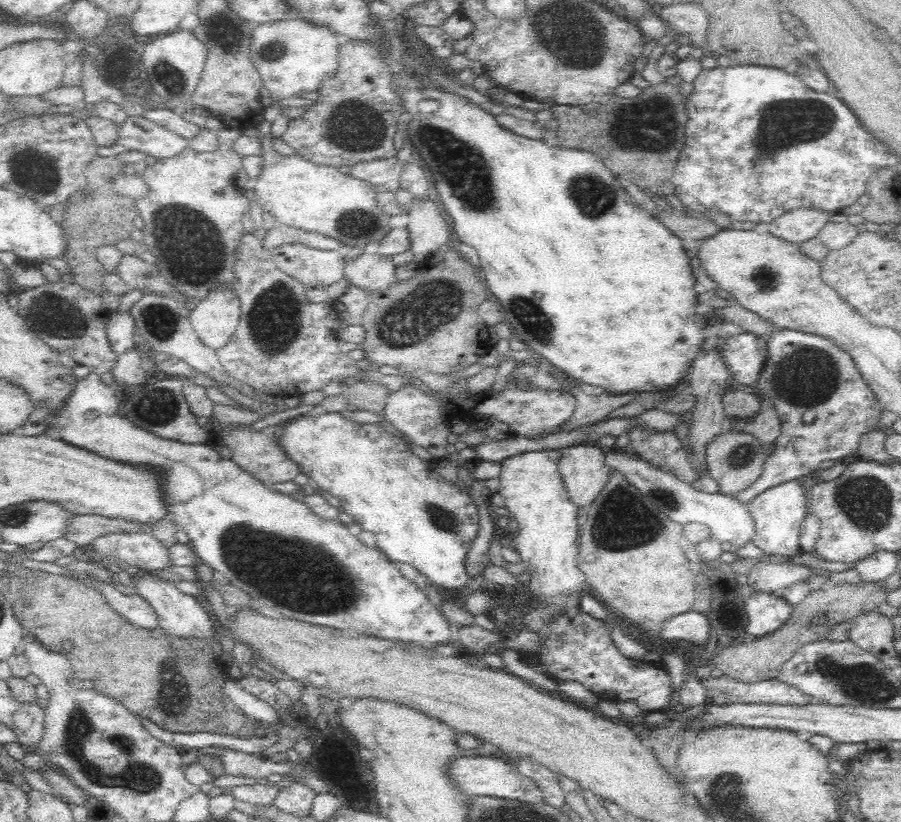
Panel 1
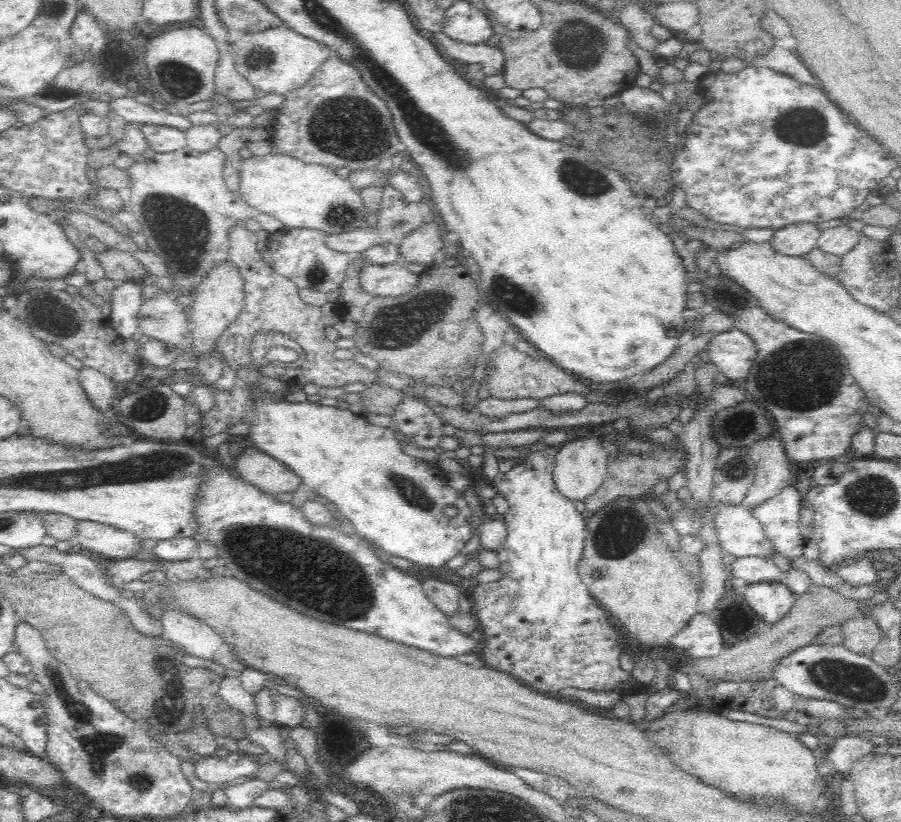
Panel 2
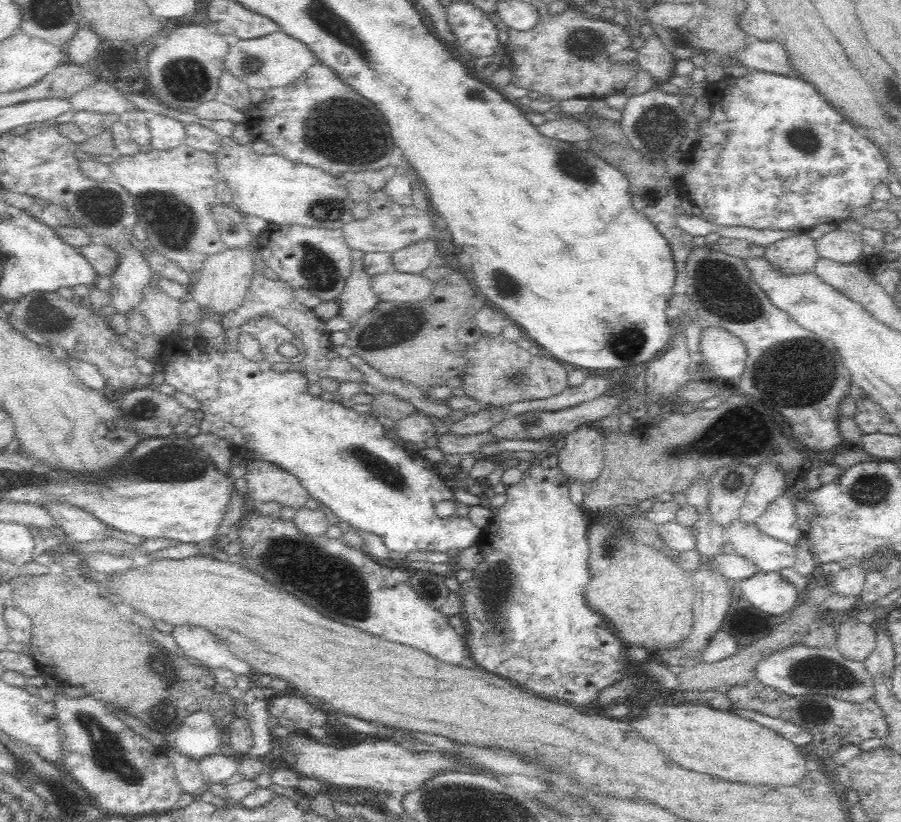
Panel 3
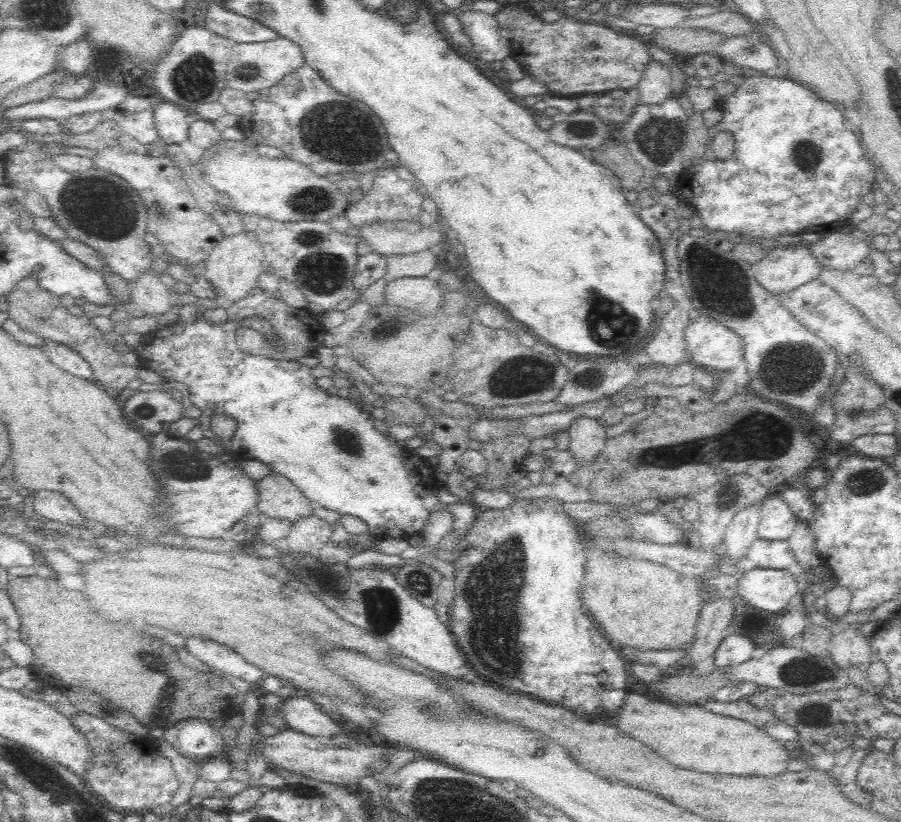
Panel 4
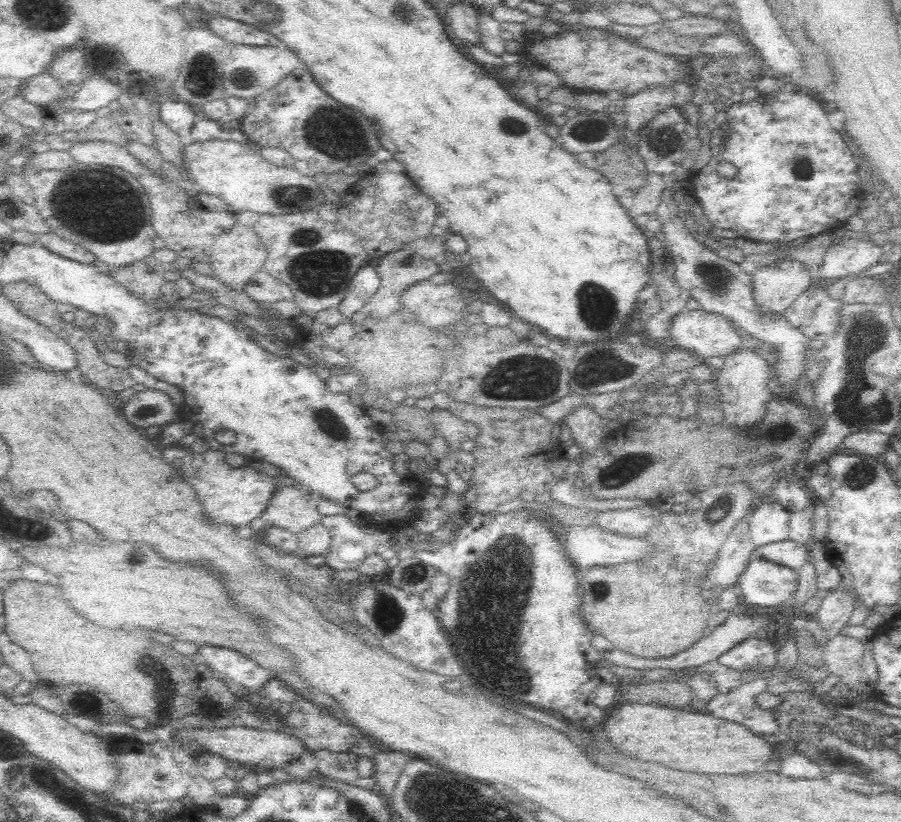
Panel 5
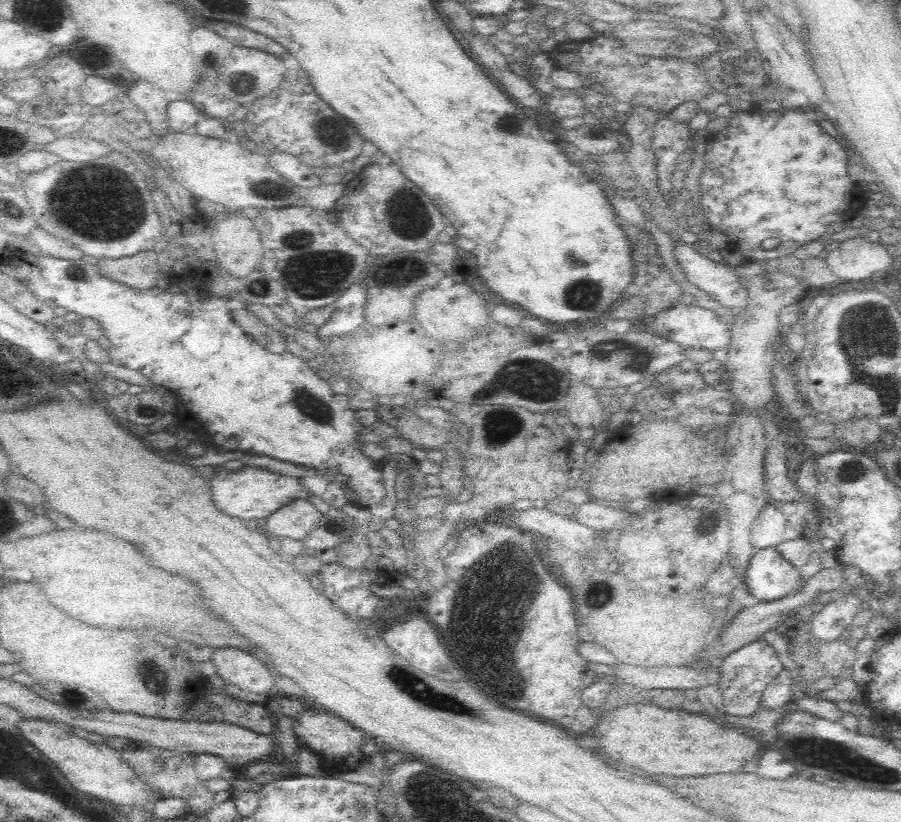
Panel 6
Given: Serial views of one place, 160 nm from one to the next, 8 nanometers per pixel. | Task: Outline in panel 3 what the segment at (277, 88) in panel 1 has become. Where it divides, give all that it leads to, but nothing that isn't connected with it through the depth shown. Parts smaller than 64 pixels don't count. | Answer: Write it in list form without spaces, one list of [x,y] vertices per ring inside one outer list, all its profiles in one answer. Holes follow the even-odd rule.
[[[279,30],[278,32],[252,40],[231,40],[224,68],[228,69],[248,88],[267,90],[286,86],[304,74],[312,64],[316,63],[314,53],[303,42]]]

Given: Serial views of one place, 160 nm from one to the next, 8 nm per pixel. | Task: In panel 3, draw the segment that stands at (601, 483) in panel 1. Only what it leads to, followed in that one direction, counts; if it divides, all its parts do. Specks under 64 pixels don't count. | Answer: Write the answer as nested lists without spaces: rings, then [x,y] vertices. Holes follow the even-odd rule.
[[[590,424],[563,436],[566,445],[558,452],[558,462],[564,476],[582,483],[594,480],[603,466],[604,431]]]

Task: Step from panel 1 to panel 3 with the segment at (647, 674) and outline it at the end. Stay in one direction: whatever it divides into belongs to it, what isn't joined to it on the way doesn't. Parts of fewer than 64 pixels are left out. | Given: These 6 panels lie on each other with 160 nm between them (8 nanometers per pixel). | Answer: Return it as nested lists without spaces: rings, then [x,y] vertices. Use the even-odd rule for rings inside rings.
[[[538,453],[538,464],[532,465],[530,470],[523,474],[520,483],[510,485],[505,492],[505,501],[500,508],[494,510],[488,526],[481,530],[476,540],[476,545],[482,554],[481,560],[471,571],[472,578],[463,584],[459,584],[458,594],[461,598],[462,619],[466,620],[468,625],[468,634],[466,634],[465,642],[470,650],[468,656],[486,672],[490,674],[498,674],[502,678],[508,678],[512,684],[516,682],[522,690],[528,690],[528,694],[536,694],[538,698],[557,703],[570,704],[577,709],[595,706],[598,695],[602,690],[616,684],[625,676],[624,664],[622,660],[622,641],[615,636],[614,632],[607,623],[607,620],[595,613],[587,606],[584,598],[584,592],[589,582],[589,546],[588,546],[588,527],[586,523],[586,512],[576,505],[570,499],[568,492],[568,482],[564,473],[560,470],[558,456],[550,453]]]

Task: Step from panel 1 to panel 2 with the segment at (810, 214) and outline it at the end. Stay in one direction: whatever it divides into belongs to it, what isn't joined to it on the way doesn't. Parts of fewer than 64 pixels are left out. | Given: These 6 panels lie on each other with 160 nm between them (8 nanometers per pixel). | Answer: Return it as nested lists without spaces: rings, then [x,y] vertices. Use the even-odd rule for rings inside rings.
[[[800,223],[776,230],[769,241],[776,253],[784,256],[802,258],[817,247],[821,232],[817,224]]]

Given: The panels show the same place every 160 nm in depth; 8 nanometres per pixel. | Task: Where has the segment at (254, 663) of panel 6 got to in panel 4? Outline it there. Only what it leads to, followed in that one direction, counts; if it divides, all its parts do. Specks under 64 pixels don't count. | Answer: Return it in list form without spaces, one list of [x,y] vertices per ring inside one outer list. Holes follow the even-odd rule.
[[[188,638],[185,649],[213,668],[220,677],[240,679],[255,688],[265,677],[260,668],[246,662],[240,654],[222,644],[202,638]]]

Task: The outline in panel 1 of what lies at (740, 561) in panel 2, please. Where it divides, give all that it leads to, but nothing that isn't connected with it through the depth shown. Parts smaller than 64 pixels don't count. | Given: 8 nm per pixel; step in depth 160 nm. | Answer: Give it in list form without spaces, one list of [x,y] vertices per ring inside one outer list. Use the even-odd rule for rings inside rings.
[[[766,560],[757,561],[746,574],[748,584],[758,592],[782,595],[785,589],[795,583],[810,580],[812,572],[805,565],[795,565],[786,560],[778,563]]]

